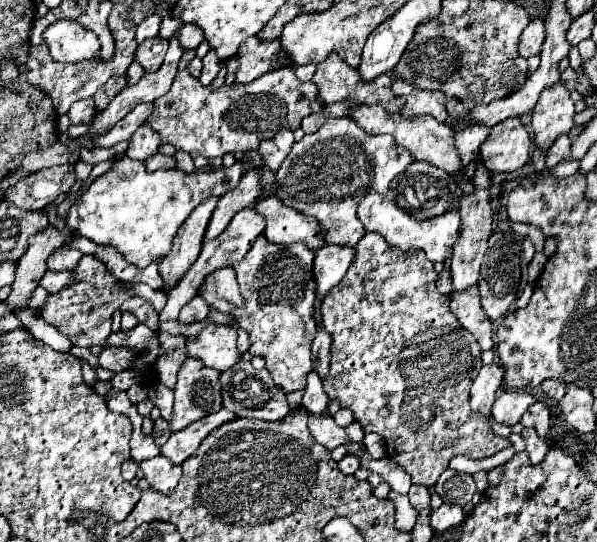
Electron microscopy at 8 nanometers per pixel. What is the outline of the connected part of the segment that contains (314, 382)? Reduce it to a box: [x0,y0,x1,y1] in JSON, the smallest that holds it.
[303,372,329,416]

